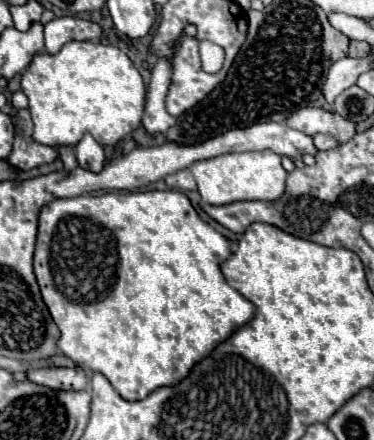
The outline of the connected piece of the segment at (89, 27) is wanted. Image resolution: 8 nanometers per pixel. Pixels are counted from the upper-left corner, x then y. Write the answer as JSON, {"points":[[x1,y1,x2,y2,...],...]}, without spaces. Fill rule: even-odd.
{"points":[[60,17,44,25,44,51,48,55,54,55,68,41,98,41,100,37,102,29,96,23,74,17]]}

